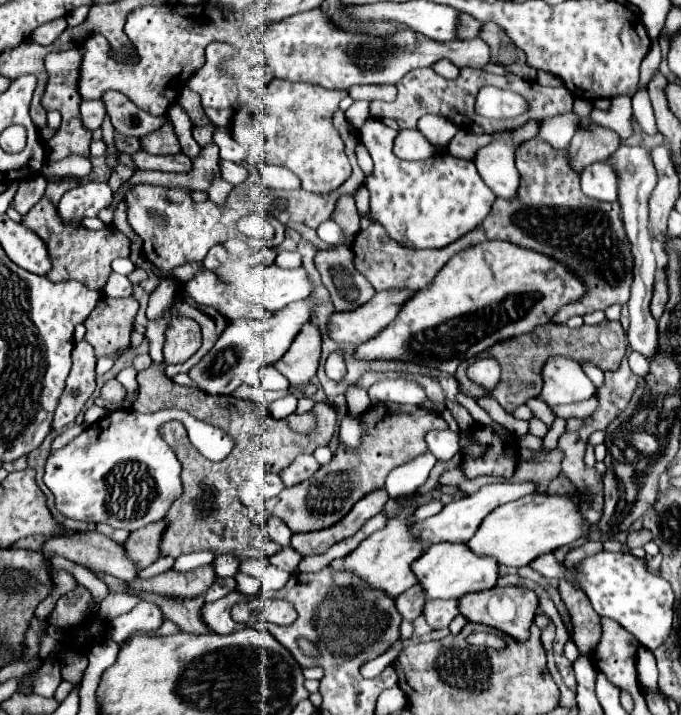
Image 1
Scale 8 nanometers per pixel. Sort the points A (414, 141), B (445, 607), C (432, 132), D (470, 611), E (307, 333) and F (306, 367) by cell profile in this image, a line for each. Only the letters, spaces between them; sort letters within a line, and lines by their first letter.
A
B
C
D
E F

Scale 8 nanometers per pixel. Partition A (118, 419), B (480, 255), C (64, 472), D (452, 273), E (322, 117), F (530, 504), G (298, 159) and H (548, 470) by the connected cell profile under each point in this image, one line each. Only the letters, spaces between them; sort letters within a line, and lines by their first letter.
A C
B D
E G
F
H

